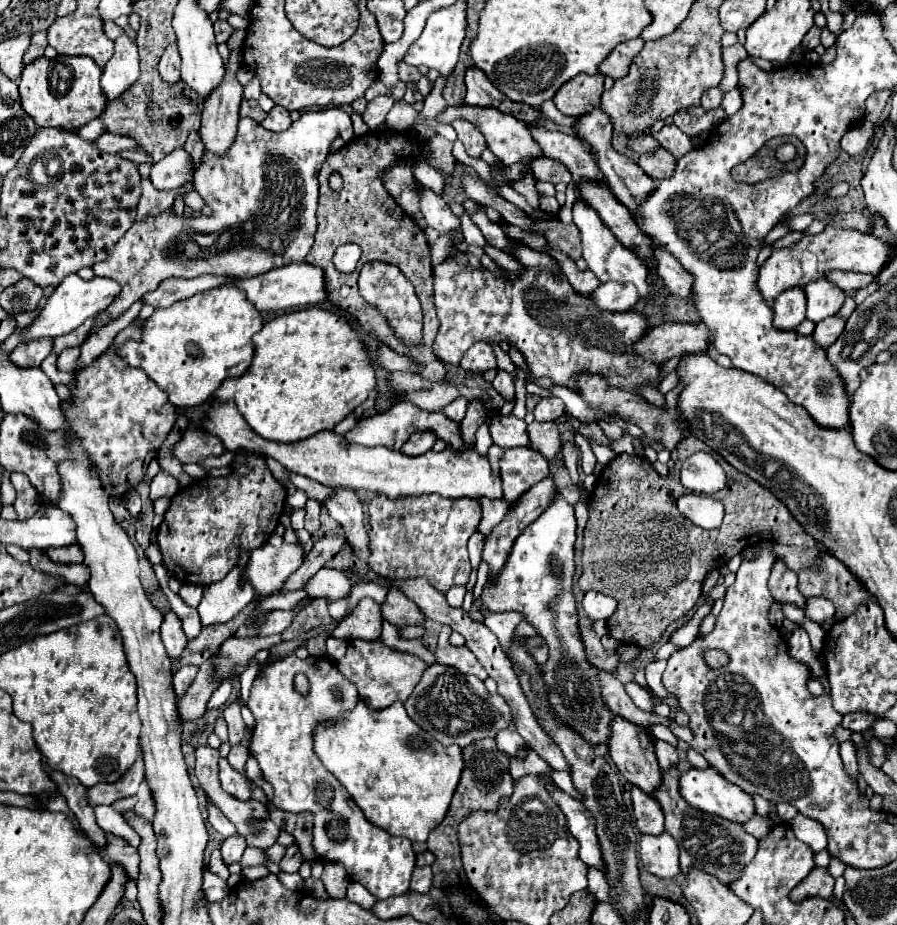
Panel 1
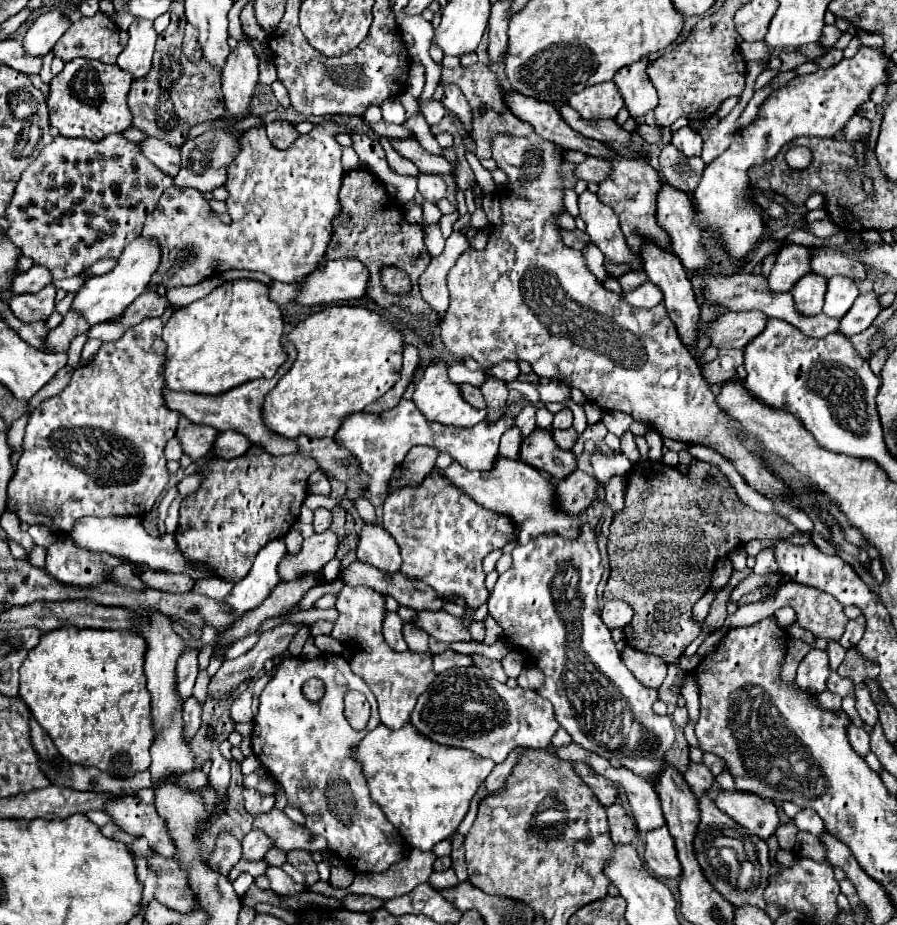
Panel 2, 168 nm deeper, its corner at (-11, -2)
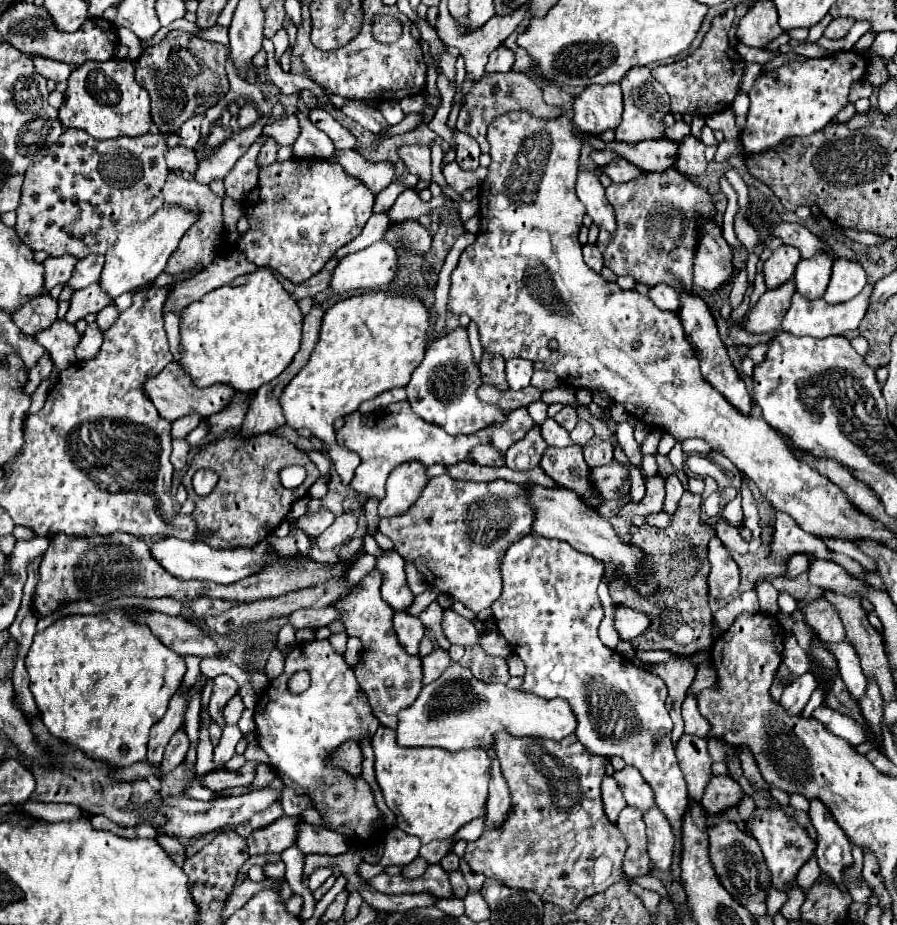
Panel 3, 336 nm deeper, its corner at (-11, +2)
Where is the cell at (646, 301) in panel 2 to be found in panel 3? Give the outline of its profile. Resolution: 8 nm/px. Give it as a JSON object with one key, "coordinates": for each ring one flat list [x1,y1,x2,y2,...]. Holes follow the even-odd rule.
{"coordinates":[[658,284,658,286,652,286,648,290,648,298,662,310,672,310,676,312,680,302,678,302,678,292,672,288,672,286,666,286,666,284]]}

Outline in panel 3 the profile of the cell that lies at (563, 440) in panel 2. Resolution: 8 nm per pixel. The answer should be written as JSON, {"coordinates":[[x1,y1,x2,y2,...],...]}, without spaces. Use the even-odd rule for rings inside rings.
{"coordinates":[[580,420,580,422,576,424,576,428,570,432,570,440,572,440,574,444,578,444,578,446,584,446,592,436,594,436,594,432,592,432,592,428,590,428,584,420]]}

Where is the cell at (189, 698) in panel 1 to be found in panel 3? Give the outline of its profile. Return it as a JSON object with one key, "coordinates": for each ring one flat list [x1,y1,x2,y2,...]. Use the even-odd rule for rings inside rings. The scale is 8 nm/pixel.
{"coordinates":[[332,606,318,608,318,610,296,610,294,614,288,616,288,624,292,624,294,630,300,630,300,628,312,628,312,630,316,630,320,626,326,626,330,620,332,622,340,620,338,612]]}

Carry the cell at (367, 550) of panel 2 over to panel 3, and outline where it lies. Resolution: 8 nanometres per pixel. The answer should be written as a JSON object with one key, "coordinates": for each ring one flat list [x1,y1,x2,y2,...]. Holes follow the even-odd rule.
{"coordinates":[[382,550,376,558,376,570,382,574,382,598,386,598,394,610,406,610,414,594,406,584,404,558,396,550]]}

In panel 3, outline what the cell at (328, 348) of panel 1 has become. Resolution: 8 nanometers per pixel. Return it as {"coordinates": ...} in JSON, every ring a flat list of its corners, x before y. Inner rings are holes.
{"coordinates":[[366,292,336,302,324,314,320,338,306,366,282,390,280,406,288,426,306,428,322,440,342,482,352,480,360,458,336,442,334,422,356,412,362,402,396,386,406,386,424,358,428,334,428,310,410,296]]}

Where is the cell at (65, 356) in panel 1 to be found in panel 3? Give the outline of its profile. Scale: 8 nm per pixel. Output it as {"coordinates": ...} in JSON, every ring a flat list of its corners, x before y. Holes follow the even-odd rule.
{"coordinates":[[110,304,110,306,102,308,102,310,96,314,96,324,98,324,98,328,100,328,100,330,108,330,108,328,114,324,114,320,116,320,116,318,118,318,116,306,114,306,114,304]]}

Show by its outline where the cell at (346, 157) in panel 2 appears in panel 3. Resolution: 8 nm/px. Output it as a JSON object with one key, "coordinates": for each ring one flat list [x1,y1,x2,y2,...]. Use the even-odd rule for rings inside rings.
{"coordinates":[[302,112,296,114,300,120,300,136,294,142,294,156,296,158,330,158,336,148,334,142,318,130]]}

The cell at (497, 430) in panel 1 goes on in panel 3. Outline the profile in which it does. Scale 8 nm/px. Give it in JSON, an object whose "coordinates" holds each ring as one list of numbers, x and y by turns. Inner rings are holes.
{"coordinates":[[548,446,540,460,540,466,554,482,558,482,558,486,574,490,592,508,602,502,600,498,594,498,594,494,590,494,590,482,586,482,586,474,590,474,590,470,584,462,580,446]]}

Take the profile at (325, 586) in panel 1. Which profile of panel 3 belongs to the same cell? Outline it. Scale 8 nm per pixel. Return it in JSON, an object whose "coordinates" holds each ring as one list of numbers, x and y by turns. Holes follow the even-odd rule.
{"coordinates":[[378,570,368,572,354,586,354,590,350,590,344,598,334,602,332,606,340,612,346,632,362,640,364,652,358,664,354,666,354,674,356,674,356,680,360,682,360,688,368,694,368,702,376,718,380,720,380,724,388,728,396,728,398,712,412,706,412,702,418,698,424,686,422,684,422,662,418,656,406,654,406,650,402,650,402,646,398,644,396,632,392,628,394,610,380,596,380,580,382,576,378,574]]}

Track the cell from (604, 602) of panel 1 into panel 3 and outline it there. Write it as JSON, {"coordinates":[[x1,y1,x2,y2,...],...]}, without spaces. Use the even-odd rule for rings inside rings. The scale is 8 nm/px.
{"coordinates":[[618,606,614,612,614,626,620,632,622,640,632,640,650,626,650,620,646,618,646,614,640,614,638,610]]}

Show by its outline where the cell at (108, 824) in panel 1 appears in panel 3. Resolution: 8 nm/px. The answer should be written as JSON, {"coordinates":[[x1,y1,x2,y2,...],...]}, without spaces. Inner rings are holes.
{"coordinates":[[28,800,22,804,22,808,34,816,34,818,42,818,48,822,54,820,78,820,84,816,82,808,78,808,76,804,38,804,34,800]]}

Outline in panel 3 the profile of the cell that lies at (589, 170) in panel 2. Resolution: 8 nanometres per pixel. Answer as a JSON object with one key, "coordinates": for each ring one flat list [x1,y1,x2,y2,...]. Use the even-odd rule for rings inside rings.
{"coordinates":[[616,158,610,164,602,166,602,172,606,176,610,176,612,182,628,182,628,180,634,180,640,174,640,170,634,164,626,162,622,158]]}

